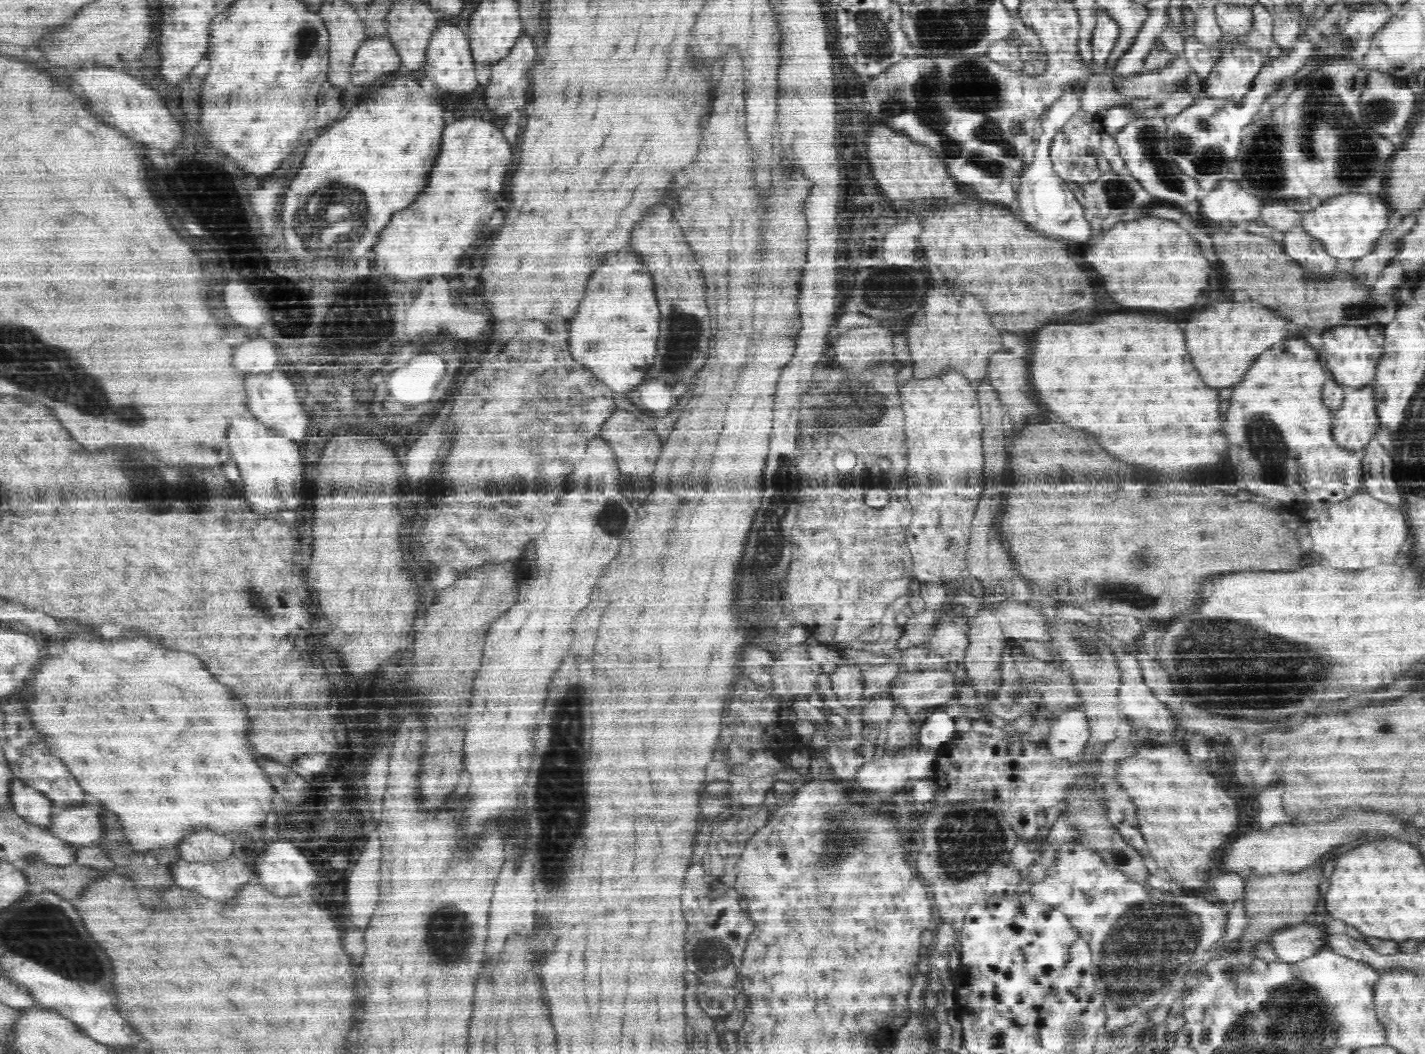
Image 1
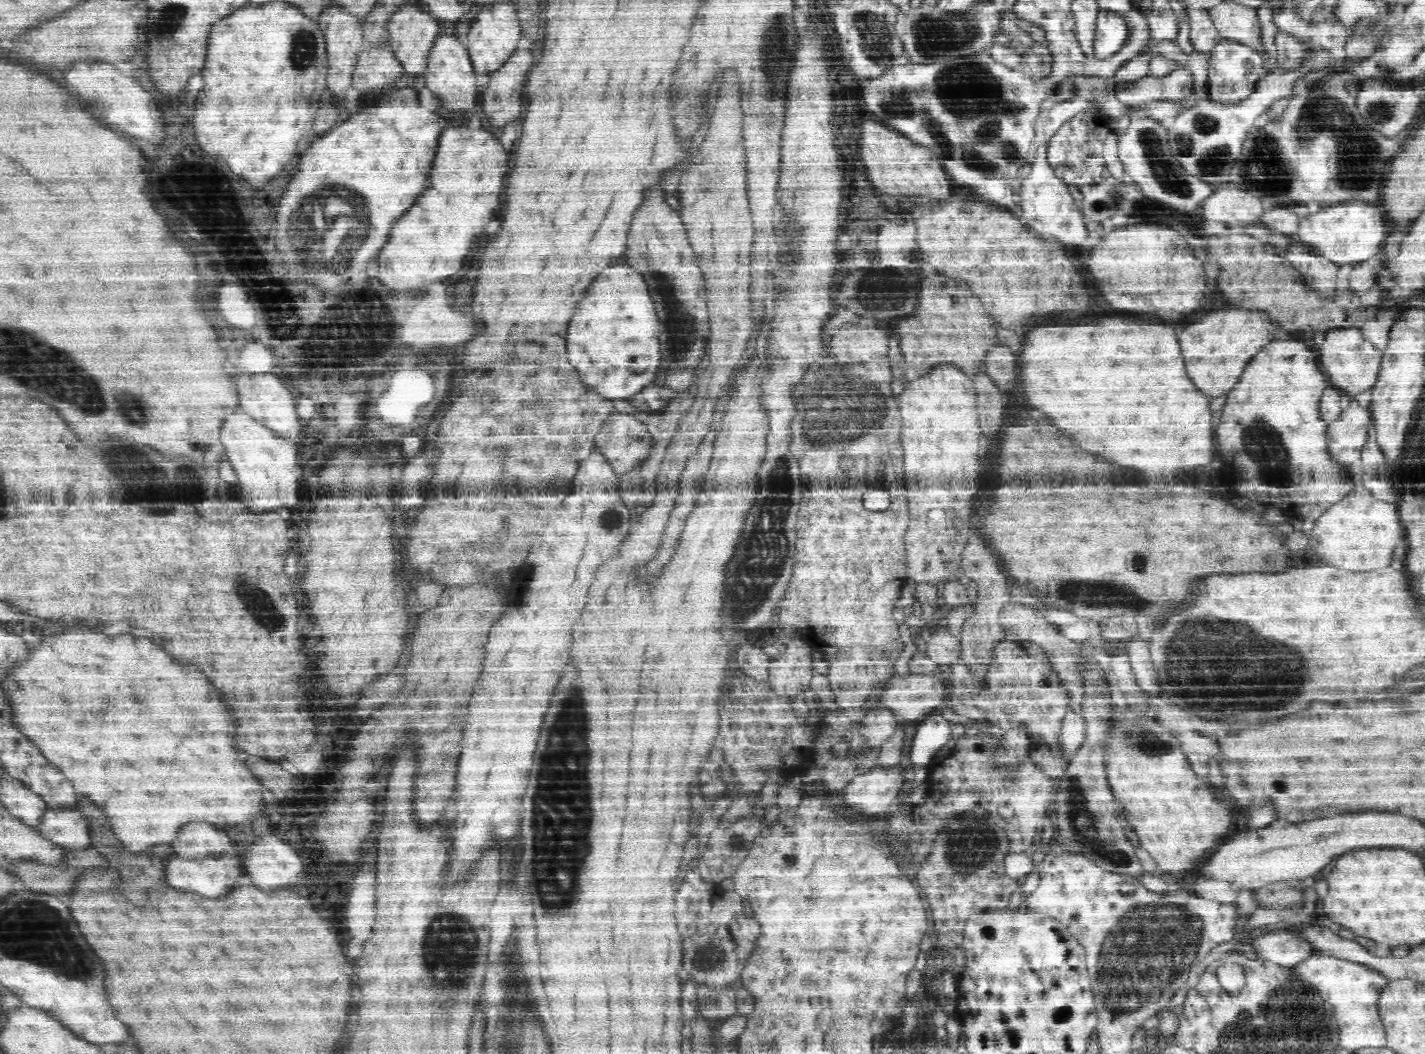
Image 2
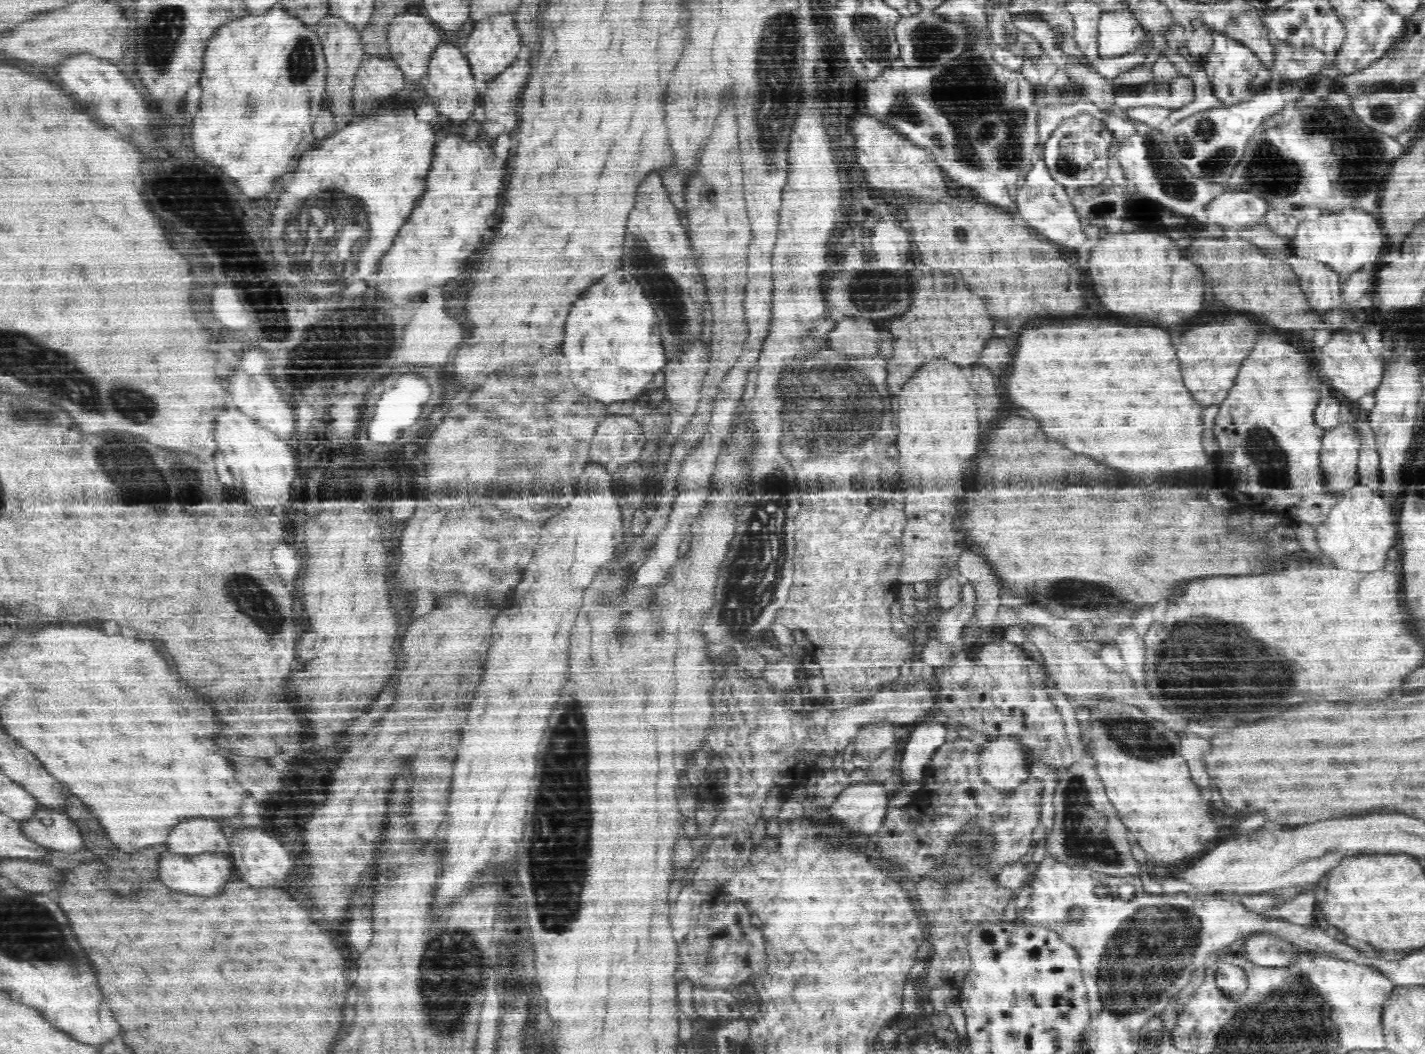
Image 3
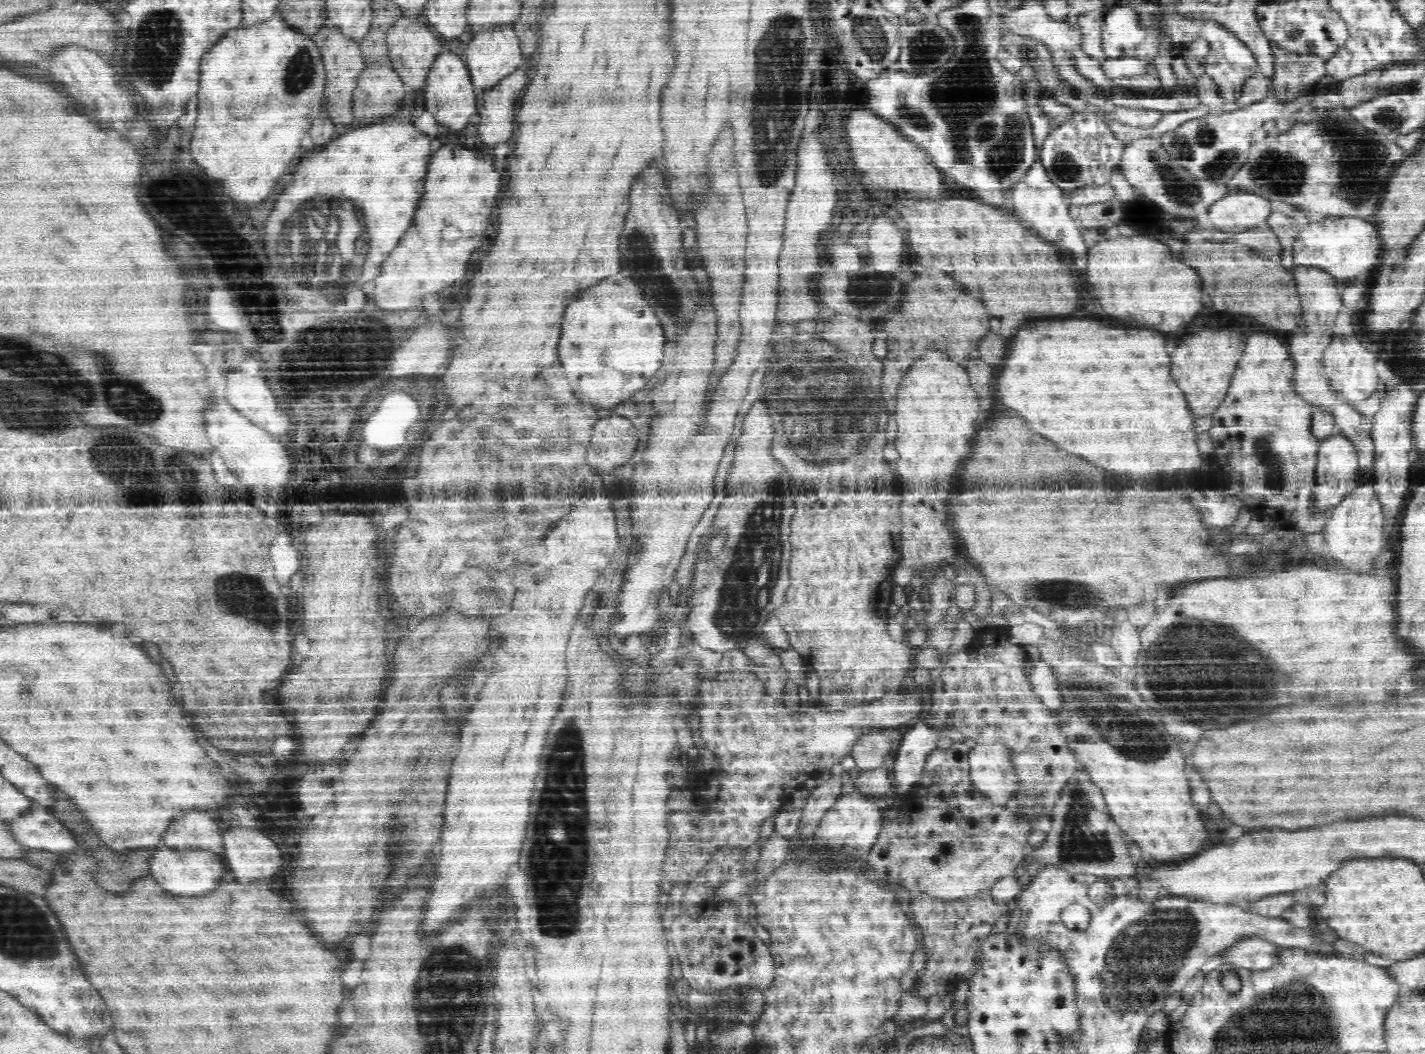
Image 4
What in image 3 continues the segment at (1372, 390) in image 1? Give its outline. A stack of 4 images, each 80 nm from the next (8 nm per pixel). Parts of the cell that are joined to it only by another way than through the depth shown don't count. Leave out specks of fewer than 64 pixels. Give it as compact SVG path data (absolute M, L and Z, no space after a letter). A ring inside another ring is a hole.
M1352 404L1351 412L1351 421L1338 423L1325 432L1321 448L1325 480L1337 492L1361 484L1358 463L1363 442L1361 430L1357 426L1365 422L1367 413L1355 404Z

